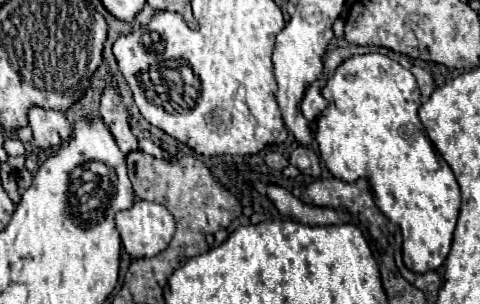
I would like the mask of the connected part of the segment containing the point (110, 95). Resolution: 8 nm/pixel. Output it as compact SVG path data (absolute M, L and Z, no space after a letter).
M108 88L108 90L102 92L98 114L108 124L112 136L116 138L118 148L124 154L138 150L138 142L136 142L134 134L130 132L128 116L126 116L126 110L122 106L122 100L120 100L120 94L118 94L116 88Z

